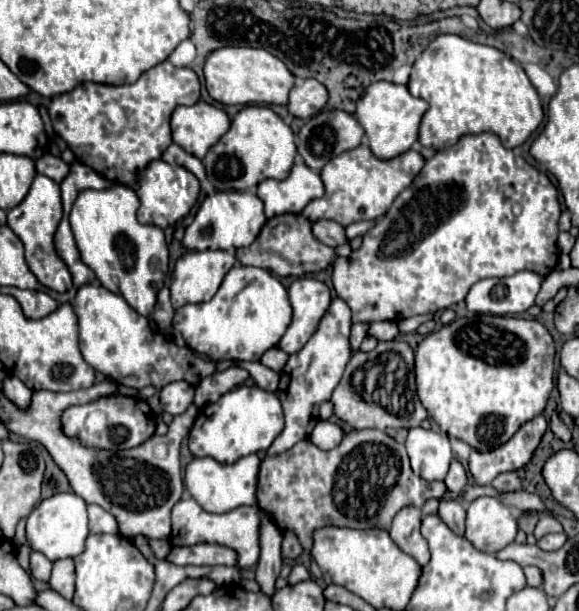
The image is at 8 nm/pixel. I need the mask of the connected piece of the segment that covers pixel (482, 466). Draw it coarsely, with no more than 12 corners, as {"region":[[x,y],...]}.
{"region":[[538,415],[510,443],[472,451],[474,485],[528,465],[546,427]]}

